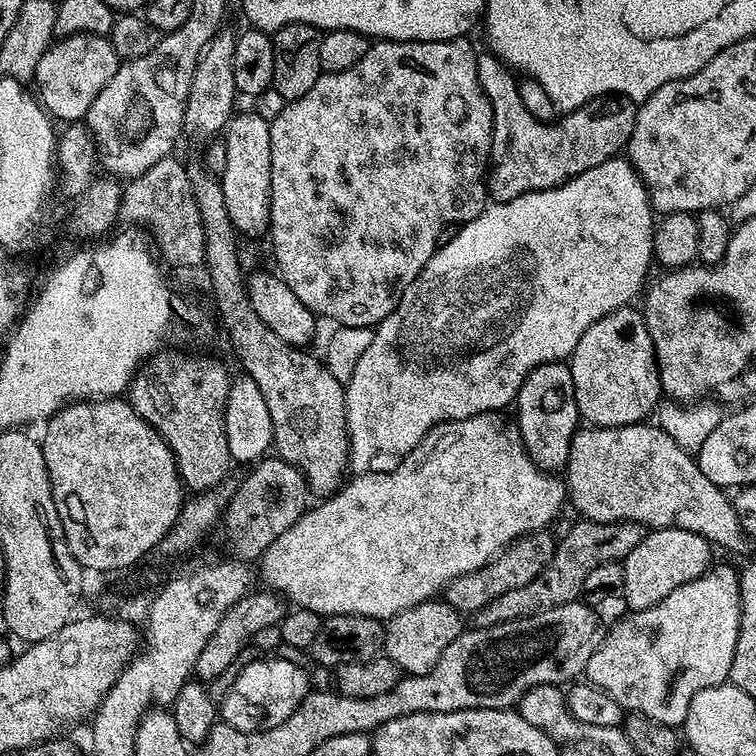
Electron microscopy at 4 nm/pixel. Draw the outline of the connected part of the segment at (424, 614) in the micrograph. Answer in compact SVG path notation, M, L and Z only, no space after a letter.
M433 598L414 606L410 610L402 610L387 621L384 629L383 655L400 667L401 673L409 676L426 674L434 665L440 663L442 654L450 642L462 631L461 613L453 610L443 598Z

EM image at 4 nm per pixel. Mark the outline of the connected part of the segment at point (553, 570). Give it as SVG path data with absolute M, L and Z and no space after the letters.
M583 518L577 519L577 524L557 543L554 558L550 558L550 566L534 578L534 582L526 582L526 586L518 586L494 602L482 606L474 614L474 624L478 628L498 626L502 622L518 622L522 618L530 618L534 614L542 614L546 610L554 610L554 606L575 604L581 599L586 577L596 567L606 562L622 562L642 542L646 534L643 524L635 524L629 520L618 522L594 522Z

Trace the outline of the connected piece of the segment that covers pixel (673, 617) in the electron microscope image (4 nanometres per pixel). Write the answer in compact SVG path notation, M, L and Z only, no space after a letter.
M728 564L709 567L694 582L686 582L674 594L666 594L662 602L641 612L629 611L627 615L612 629L609 627L593 647L586 661L587 679L606 690L629 713L654 718L663 724L683 725L694 694L706 690L706 686L723 684L732 675L740 629L740 572Z

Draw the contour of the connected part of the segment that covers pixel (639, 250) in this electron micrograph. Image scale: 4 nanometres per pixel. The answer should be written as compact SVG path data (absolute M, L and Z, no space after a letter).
M613 158L602 162L602 166L594 166L570 178L556 188L522 194L510 202L489 203L488 207L482 210L482 214L478 214L478 218L459 225L437 247L430 262L426 262L426 266L420 271L418 279L400 296L395 311L381 324L375 325L373 342L363 351L362 358L358 359L353 377L344 389L349 469L358 476L394 470L403 462L405 456L409 456L417 448L431 428L444 424L447 420L465 420L483 412L500 412L507 404L509 407L515 401L518 390L530 370L543 364L567 361L578 346L582 334L586 334L586 330L590 330L590 326L598 322L598 318L606 318L606 314L614 310L629 307L635 301L632 299L641 295L645 287L644 279L648 276L648 267L654 264L652 216L654 217L654 209L652 200L648 197L648 188L641 182L635 166L626 158Z

